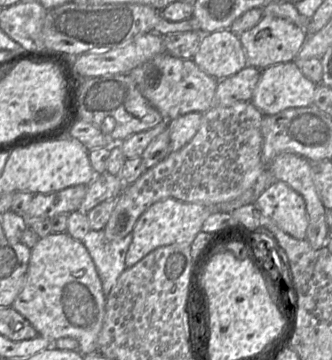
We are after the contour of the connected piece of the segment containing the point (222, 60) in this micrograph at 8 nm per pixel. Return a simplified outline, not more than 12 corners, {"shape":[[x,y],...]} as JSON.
{"shape":[[230,29],[202,35],[192,60],[218,81],[248,65]]}

